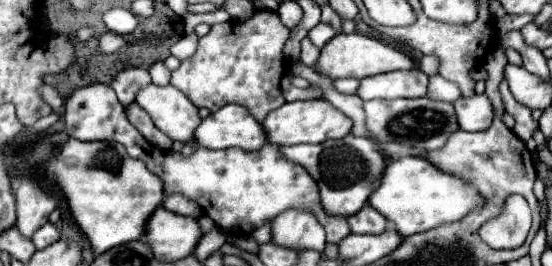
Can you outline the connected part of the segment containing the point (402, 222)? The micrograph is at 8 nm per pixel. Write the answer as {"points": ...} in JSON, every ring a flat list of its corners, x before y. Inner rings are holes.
{"points":[[403,156,387,164,379,186,371,192,367,202,379,214,383,214,401,236,411,236,441,226,445,222,461,220,467,212,483,204,483,198,475,192,475,188,463,184,461,178,441,172,425,158,421,160,415,156]]}

